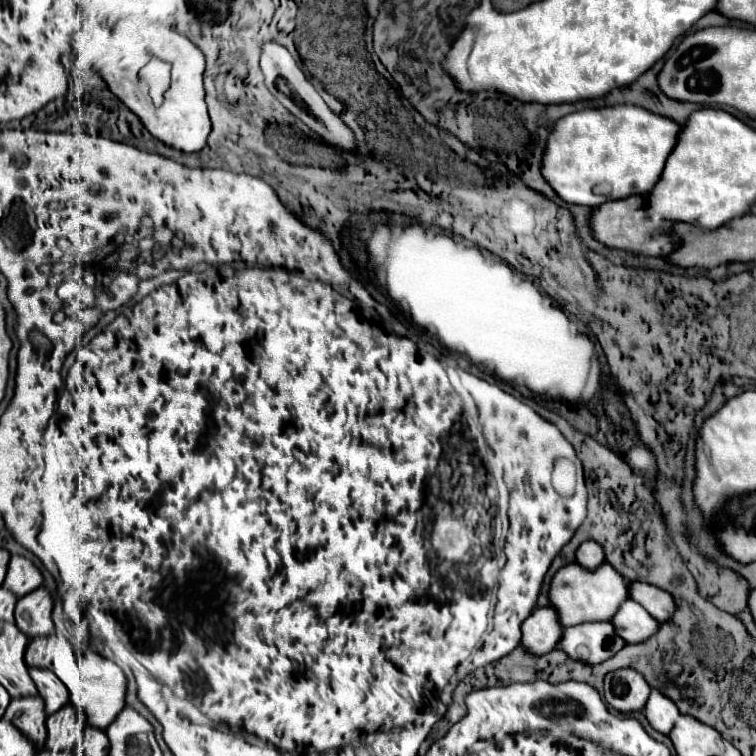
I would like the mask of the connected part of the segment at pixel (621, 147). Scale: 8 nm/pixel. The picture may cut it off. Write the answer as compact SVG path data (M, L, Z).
M612 105L602 109L584 109L562 117L550 135L546 153L542 159L542 175L554 187L554 191L568 203L598 207L606 201L630 197L634 193L650 193L664 173L668 155L678 143L682 125L666 115L652 113L638 105Z

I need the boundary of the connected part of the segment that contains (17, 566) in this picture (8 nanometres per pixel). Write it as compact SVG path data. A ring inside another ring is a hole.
M12 555L8 565L8 575L4 579L4 587L10 589L16 597L22 597L30 593L32 589L38 589L42 585L42 573L40 569L22 555Z

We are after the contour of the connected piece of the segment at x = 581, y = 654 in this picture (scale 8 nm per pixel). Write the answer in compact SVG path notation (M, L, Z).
M594 621L582 623L574 627L566 627L562 631L562 649L582 661L582 663L602 663L616 655L626 641L616 635L616 629L610 621Z

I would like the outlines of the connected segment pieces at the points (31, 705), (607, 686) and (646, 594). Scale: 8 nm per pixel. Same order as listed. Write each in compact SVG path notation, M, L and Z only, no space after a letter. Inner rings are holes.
M28 695L28 697L16 697L10 701L4 719L14 723L30 741L36 743L38 749L42 749L46 741L46 713L44 713L44 701L40 695Z
M632 667L610 671L604 677L604 699L622 713L642 711L646 697L650 695L650 685Z
M630 583L630 599L638 601L646 611L650 611L652 617L656 617L660 623L670 621L672 615L678 609L676 597L660 587L654 587L650 583Z

